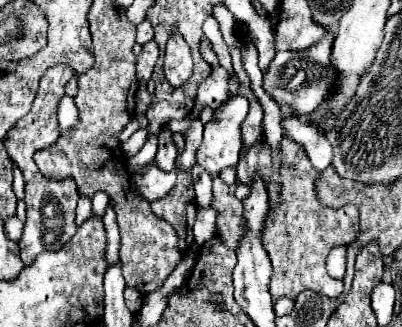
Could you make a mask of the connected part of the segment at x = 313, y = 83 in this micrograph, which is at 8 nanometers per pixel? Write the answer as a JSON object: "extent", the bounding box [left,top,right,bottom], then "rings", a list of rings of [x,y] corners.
{"extent":[264,32,334,114],"rings":[[[328,32],[316,46],[302,50],[302,52],[276,52],[274,60],[264,72],[264,90],[272,96],[272,100],[288,102],[296,114],[310,114],[318,106],[322,106],[328,90],[332,88],[334,72],[330,68],[330,48],[332,48],[334,34]]]}

